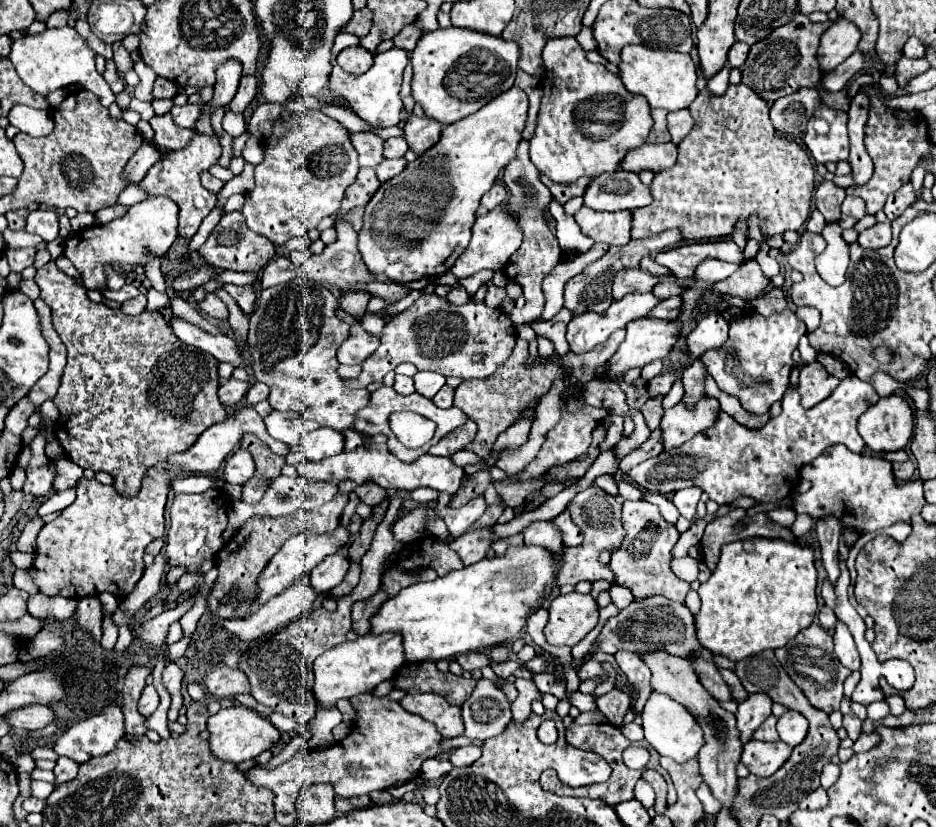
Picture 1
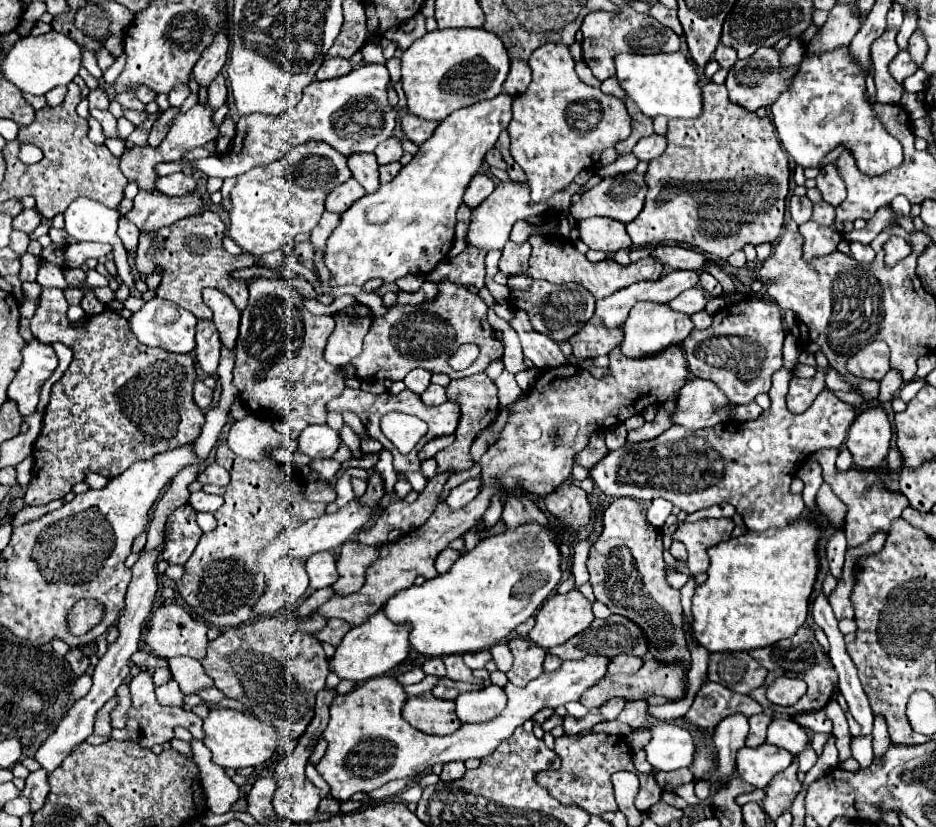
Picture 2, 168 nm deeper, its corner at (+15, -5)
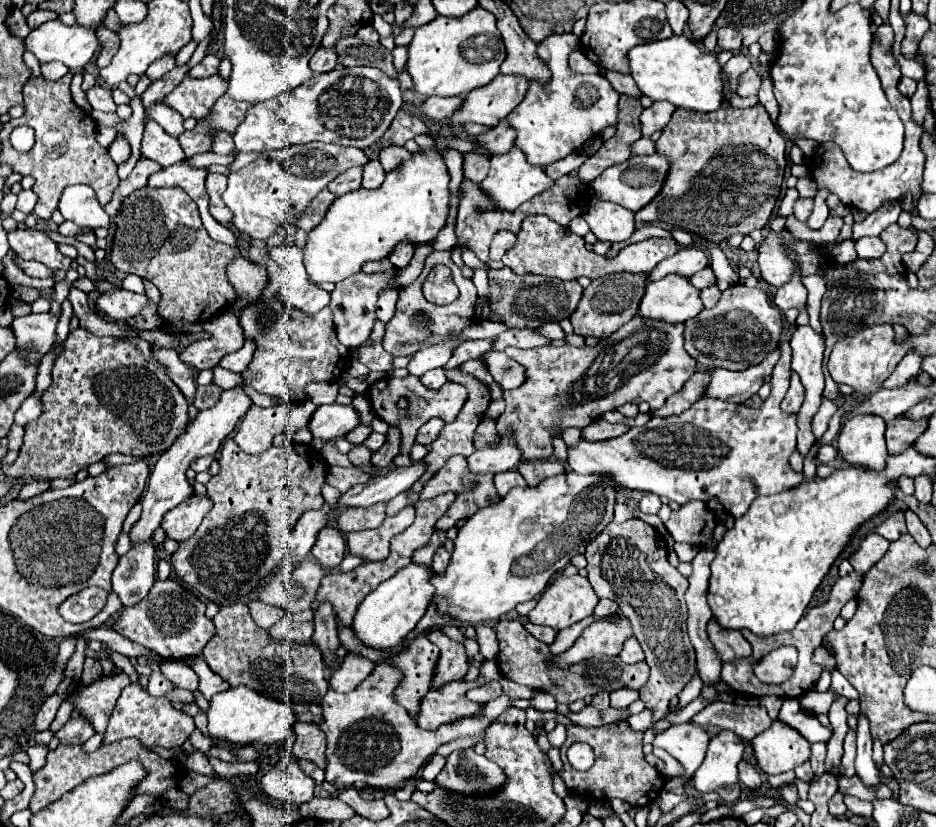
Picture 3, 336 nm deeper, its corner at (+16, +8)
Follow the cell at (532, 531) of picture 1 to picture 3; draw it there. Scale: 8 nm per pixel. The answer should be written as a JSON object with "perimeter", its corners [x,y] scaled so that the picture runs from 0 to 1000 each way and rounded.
{"perimeter":[[[541,570],[541,572],[528,574],[528,586],[530,586],[534,601],[541,601],[541,596],[549,589],[564,589],[560,577],[556,577],[553,570]]]}

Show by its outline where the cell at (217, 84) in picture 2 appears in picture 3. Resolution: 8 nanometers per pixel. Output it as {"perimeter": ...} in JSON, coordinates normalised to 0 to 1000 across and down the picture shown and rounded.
{"perimeter":[[[220,67],[207,83],[203,83],[203,93],[226,93],[233,88],[233,81],[235,81],[235,71],[231,67]]]}

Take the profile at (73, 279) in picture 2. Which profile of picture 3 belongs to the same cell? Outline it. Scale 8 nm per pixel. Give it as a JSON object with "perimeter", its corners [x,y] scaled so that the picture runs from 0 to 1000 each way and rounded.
{"perimeter":[[[19,277],[15,282],[9,282],[9,294],[19,306],[21,313],[43,316],[56,328],[71,325],[77,318],[77,313],[66,308],[60,294],[56,294],[51,284],[41,277]]]}

